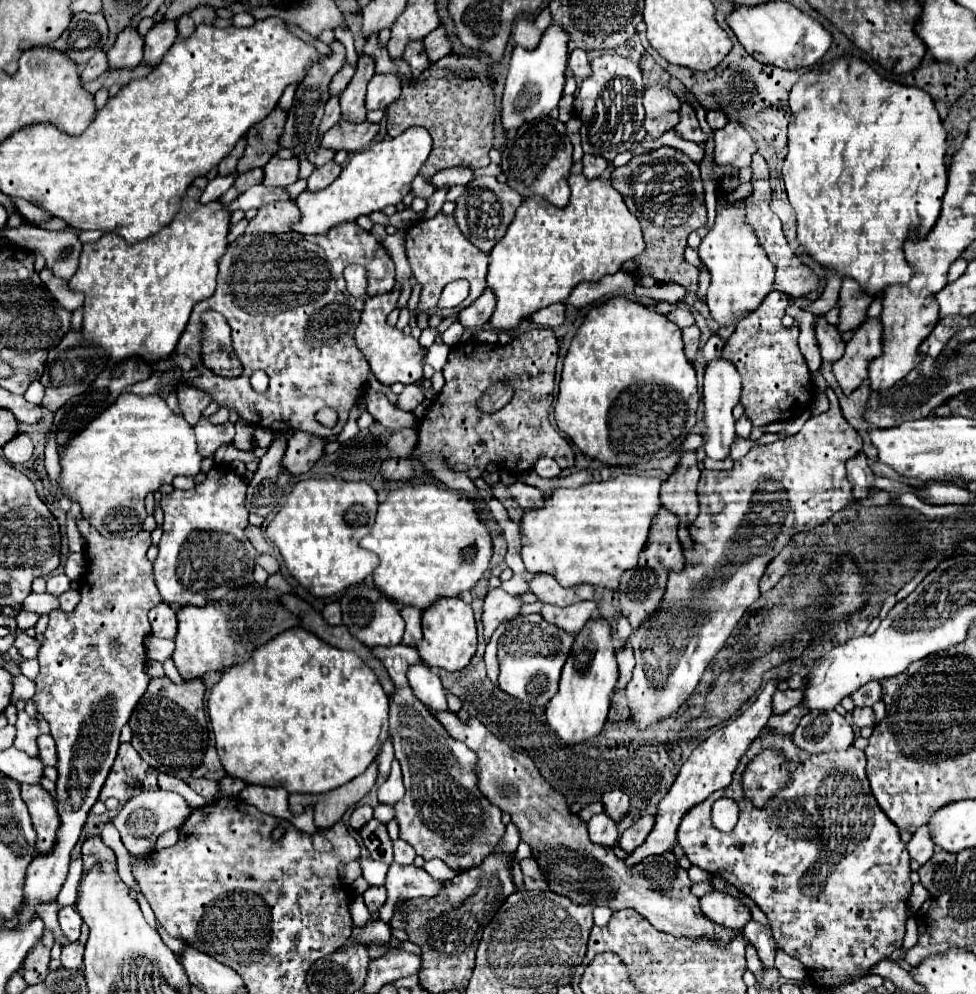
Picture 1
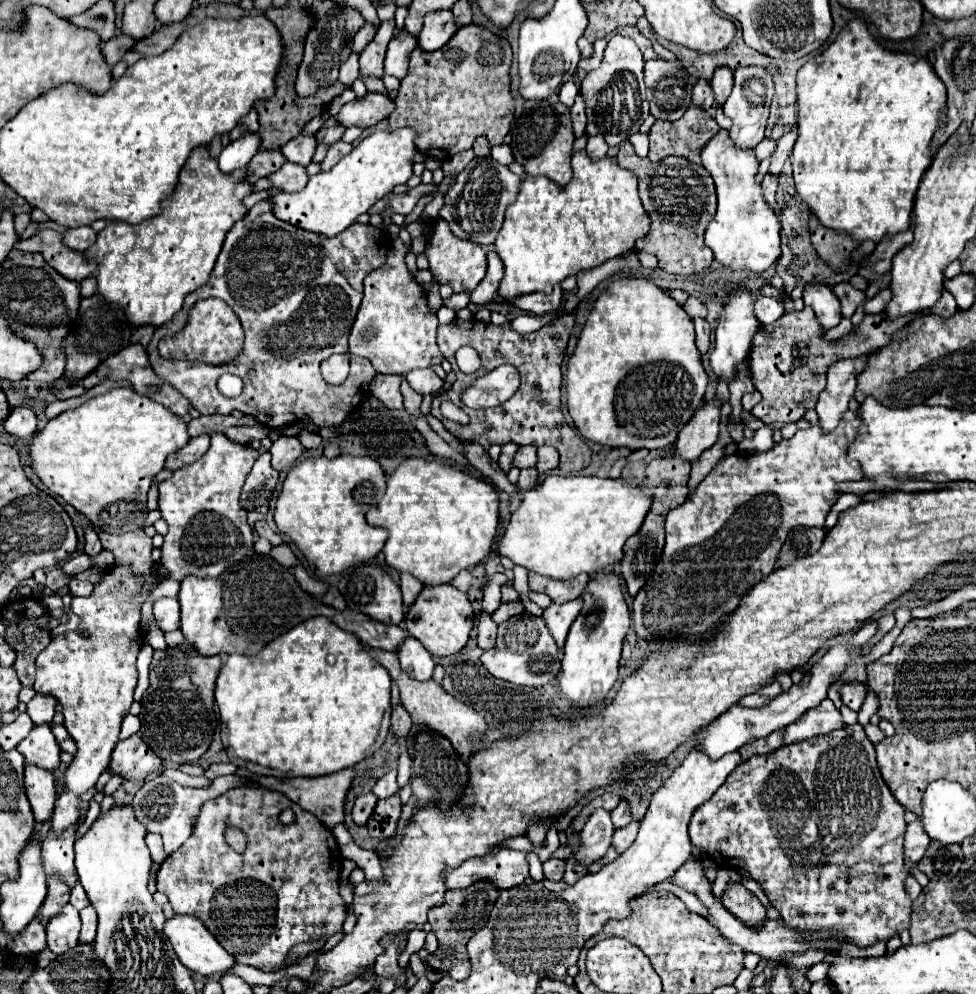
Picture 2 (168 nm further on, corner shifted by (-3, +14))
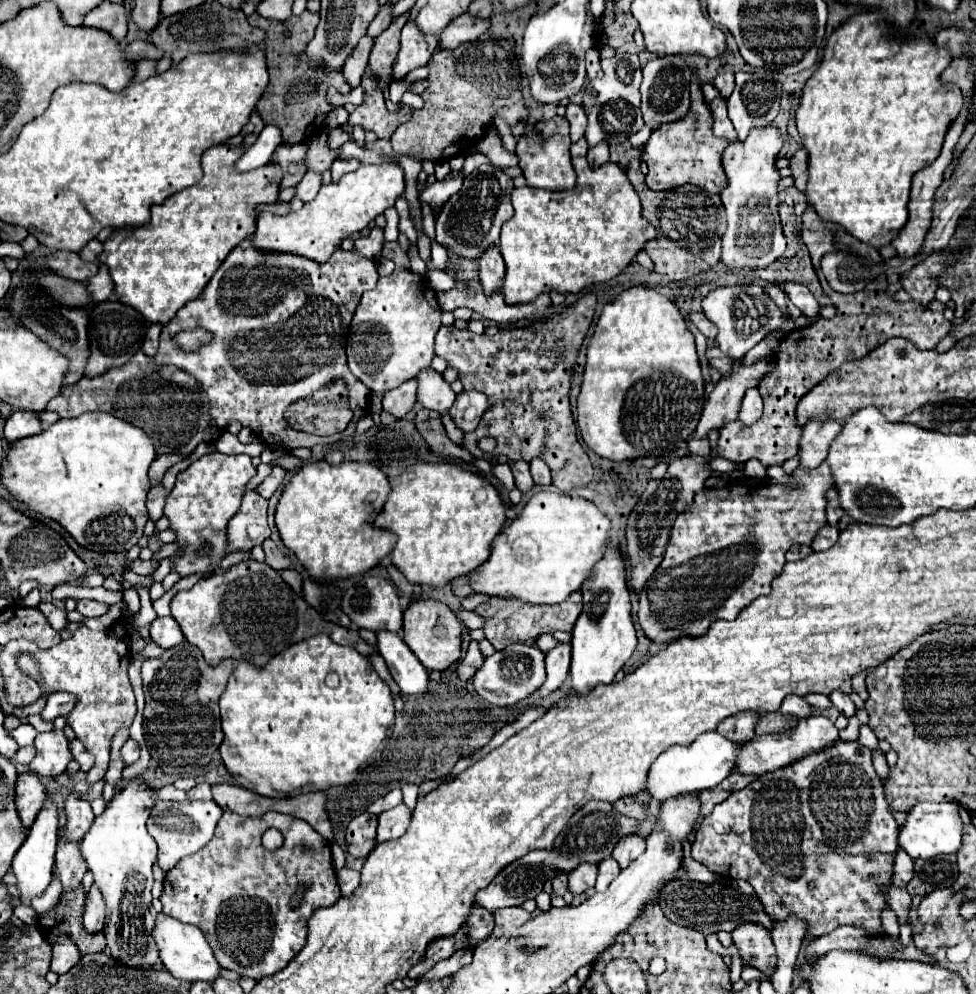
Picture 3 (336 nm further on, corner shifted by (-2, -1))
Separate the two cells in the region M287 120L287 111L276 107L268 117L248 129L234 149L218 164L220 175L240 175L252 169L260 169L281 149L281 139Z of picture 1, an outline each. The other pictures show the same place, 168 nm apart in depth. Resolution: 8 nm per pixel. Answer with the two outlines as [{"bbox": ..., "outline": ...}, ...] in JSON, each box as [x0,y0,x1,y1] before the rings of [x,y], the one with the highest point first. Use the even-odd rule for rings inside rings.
[{"bbox":[236,107,287,175],"outline":[[[276,107],[268,117],[248,129],[245,135],[246,149],[238,161],[236,175],[266,166],[281,149],[279,139],[283,135],[286,120],[287,111]]]},{"bbox":[218,137,247,175],"outline":[[[245,137],[240,138],[234,149],[228,153],[228,156],[220,161],[218,164],[218,172],[220,175],[227,175],[232,173],[237,173],[237,164],[240,158],[244,155],[246,149],[247,140]]]}]

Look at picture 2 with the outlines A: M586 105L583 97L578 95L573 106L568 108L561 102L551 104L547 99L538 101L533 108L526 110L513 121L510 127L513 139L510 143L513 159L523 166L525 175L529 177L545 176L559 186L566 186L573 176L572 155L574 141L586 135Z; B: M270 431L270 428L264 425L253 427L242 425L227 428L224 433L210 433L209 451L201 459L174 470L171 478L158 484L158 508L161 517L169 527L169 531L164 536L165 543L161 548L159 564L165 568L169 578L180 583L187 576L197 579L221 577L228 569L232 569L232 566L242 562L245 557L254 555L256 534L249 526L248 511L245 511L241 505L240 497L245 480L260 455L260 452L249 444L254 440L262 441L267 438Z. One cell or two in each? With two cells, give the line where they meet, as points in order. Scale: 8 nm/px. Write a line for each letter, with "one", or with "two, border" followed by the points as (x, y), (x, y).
A: two, border (570, 108), (571, 129), (576, 138)
B: two, border (224, 432), (232, 441), (248, 445)

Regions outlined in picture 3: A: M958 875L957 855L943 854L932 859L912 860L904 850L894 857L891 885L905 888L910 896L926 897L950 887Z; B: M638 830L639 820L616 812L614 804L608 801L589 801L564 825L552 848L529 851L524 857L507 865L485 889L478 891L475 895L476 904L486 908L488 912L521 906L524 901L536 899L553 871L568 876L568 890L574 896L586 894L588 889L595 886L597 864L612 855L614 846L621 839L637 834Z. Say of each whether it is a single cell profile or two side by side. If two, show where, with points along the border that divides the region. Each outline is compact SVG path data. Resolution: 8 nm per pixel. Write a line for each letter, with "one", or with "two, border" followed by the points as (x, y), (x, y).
A: two, border (914, 860), (912, 876), (905, 885), (905, 888)
B: two, border (596, 865), (583, 863), (567, 875)

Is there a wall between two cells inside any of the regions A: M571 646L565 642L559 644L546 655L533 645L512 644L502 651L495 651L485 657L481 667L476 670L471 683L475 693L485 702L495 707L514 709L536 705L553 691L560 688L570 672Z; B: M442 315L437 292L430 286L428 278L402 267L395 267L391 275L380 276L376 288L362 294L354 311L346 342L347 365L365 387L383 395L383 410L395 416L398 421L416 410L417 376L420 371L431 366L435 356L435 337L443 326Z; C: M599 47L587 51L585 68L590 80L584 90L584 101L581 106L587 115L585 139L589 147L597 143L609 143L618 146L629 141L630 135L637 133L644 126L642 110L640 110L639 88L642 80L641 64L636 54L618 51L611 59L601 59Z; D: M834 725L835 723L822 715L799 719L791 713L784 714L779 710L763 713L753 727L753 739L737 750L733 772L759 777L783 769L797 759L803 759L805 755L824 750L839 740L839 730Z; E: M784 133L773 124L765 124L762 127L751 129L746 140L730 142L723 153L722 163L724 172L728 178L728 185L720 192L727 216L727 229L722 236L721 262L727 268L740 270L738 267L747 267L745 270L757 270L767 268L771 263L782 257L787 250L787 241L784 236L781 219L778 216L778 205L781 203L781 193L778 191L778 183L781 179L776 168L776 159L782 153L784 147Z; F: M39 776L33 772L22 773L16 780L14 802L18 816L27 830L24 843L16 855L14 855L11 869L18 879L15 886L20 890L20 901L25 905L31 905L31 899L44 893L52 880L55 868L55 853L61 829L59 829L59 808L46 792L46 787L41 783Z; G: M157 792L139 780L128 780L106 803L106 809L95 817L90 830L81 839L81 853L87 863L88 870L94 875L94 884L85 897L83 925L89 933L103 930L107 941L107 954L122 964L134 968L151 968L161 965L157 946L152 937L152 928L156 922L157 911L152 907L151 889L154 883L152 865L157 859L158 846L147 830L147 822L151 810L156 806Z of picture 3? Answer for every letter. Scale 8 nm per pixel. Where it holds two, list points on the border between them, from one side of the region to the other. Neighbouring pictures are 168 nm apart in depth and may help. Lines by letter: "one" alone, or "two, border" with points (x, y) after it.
A: two, border (545, 655), (545, 678), (536, 690), (514, 705)
B: two, border (416, 378), (406, 380), (382, 394)
C: two, border (601, 60), (602, 74), (590, 80)
D: two, border (799, 719), (797, 725), (788, 734), (767, 733), (755, 736)
E: one
F: two, border (47, 795), (38, 812), (28, 829)
G: two, border (94, 883), (101, 892), (105, 903), (103, 929)

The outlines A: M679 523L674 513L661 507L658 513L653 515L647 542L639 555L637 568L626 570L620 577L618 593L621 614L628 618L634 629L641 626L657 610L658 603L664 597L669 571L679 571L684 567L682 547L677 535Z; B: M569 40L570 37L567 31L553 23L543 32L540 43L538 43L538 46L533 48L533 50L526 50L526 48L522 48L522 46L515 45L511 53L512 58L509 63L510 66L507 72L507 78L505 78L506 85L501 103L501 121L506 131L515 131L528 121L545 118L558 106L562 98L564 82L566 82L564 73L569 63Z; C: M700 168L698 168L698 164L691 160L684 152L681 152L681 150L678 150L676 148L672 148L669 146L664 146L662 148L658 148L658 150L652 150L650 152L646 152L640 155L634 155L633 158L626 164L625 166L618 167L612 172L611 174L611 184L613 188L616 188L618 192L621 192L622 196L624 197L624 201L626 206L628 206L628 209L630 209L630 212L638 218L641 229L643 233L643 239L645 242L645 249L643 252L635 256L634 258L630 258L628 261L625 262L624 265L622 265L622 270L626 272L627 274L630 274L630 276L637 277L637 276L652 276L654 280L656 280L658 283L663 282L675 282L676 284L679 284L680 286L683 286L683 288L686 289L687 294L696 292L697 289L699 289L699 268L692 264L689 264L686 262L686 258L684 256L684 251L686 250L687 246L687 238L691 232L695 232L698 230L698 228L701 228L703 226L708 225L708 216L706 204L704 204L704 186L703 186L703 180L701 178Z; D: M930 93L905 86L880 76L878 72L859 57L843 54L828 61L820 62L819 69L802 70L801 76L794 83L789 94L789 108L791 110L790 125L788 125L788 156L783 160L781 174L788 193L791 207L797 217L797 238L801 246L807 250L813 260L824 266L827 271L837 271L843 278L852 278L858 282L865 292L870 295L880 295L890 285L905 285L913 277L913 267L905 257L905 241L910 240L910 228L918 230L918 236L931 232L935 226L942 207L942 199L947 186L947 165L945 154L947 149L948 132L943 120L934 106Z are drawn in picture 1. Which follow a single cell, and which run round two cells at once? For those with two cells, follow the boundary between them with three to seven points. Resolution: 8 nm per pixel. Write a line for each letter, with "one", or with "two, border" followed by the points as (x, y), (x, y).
A: one
B: one
C: one
D: one

